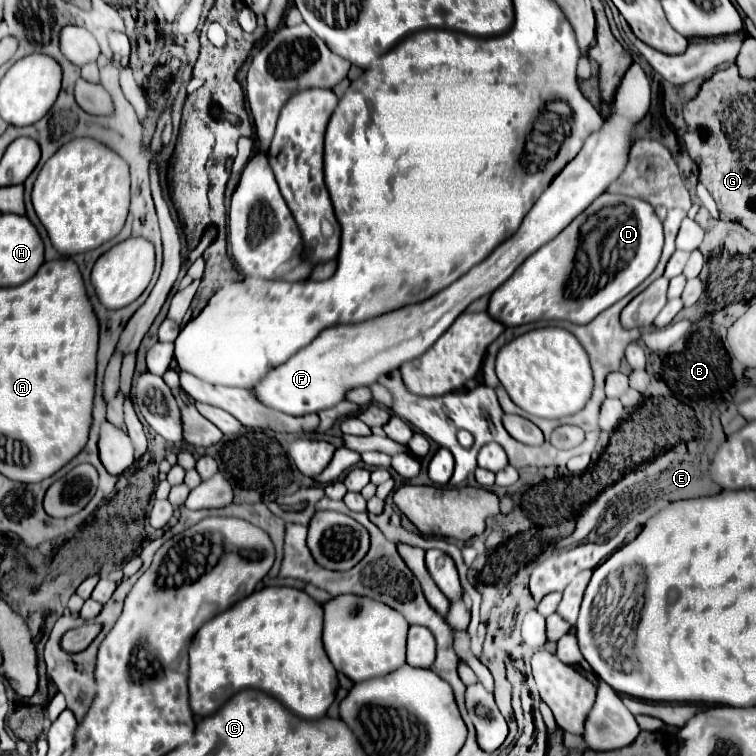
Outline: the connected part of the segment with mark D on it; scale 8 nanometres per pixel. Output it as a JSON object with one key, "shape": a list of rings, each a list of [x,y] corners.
{"shape":[[[602,193],[586,211],[582,211],[566,229],[562,229],[560,235],[556,235],[550,243],[542,245],[536,253],[532,253],[514,271],[514,275],[490,295],[488,315],[504,323],[506,327],[534,321],[572,321],[578,325],[586,325],[598,313],[626,297],[656,269],[662,245],[662,221],[658,219],[650,203],[626,195]]]}

